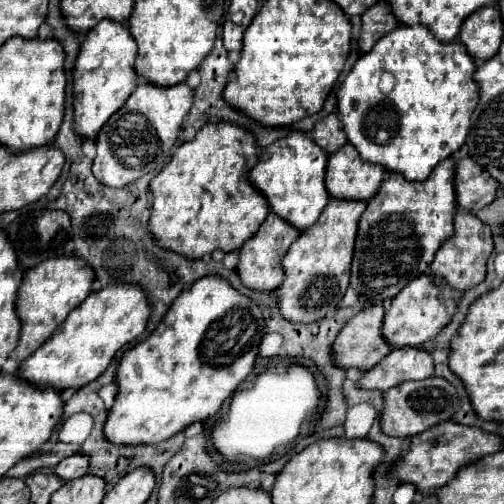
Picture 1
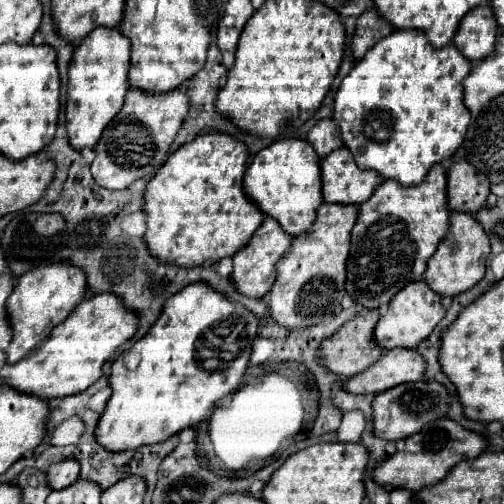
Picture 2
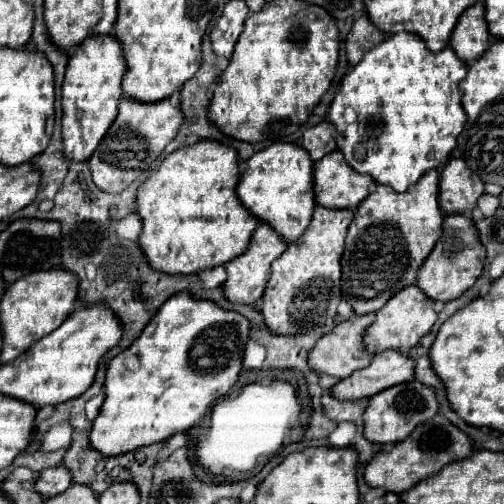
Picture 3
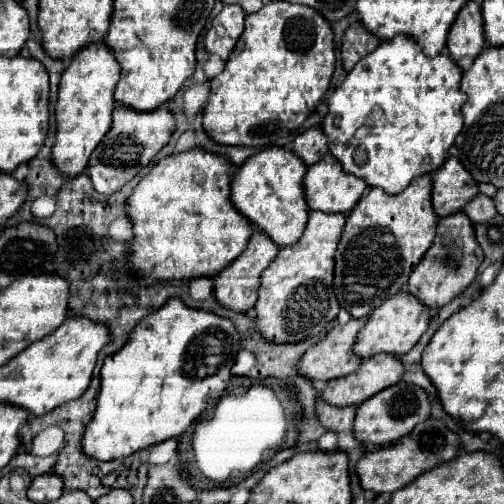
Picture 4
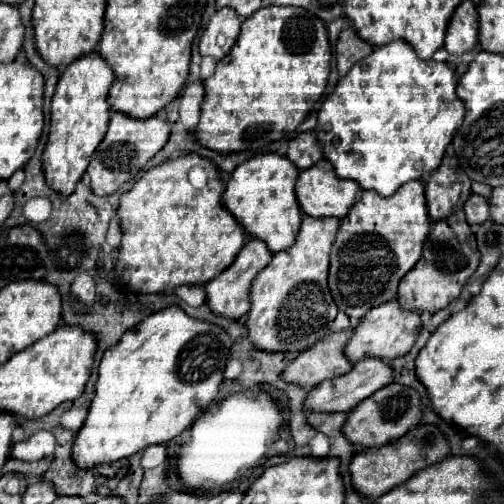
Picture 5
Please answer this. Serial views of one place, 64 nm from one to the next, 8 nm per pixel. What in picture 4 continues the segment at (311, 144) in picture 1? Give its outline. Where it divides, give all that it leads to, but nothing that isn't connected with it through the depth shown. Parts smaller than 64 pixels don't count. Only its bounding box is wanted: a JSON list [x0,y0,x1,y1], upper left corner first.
[232,146,308,248]

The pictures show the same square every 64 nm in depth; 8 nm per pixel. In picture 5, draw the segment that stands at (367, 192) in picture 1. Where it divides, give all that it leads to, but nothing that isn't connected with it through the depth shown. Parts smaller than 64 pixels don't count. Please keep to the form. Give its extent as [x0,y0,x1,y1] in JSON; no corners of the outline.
[296,158,360,218]

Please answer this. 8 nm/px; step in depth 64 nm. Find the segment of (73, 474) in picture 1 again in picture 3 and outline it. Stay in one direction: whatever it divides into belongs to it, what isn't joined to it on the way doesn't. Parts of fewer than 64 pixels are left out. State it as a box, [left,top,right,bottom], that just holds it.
[36,464,72,498]

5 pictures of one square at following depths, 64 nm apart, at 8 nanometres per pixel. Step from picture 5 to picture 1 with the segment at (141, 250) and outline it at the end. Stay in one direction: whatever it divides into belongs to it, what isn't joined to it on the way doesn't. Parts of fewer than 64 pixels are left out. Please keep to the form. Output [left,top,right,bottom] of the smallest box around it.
[148,120,270,258]

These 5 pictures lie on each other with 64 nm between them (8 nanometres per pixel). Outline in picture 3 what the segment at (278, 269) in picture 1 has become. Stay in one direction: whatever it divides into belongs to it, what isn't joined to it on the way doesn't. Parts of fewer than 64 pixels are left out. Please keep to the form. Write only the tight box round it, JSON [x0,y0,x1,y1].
[224,222,288,304]

